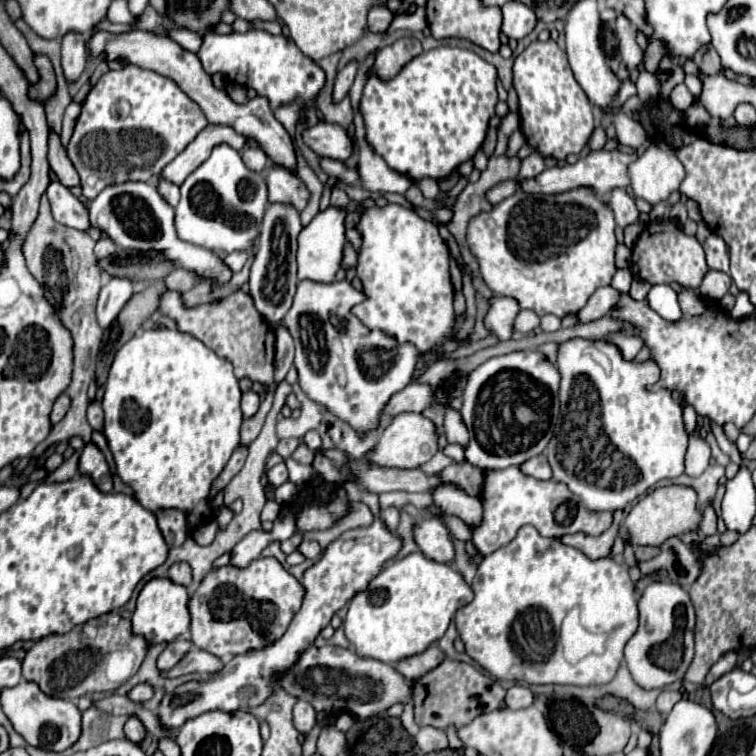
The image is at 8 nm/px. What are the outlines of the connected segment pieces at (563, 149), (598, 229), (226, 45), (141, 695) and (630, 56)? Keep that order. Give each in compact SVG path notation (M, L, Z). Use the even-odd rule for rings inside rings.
M536 40L514 60L514 88L520 100L520 122L528 144L542 156L556 160L580 154L594 130L592 104L574 80L566 52L554 40Z
M518 190L514 196L496 204L490 212L480 212L468 222L466 242L470 246L472 256L480 264L480 276L486 286L500 294L516 298L520 308L534 310L536 314L554 314L564 318L568 314L576 314L594 290L608 286L616 266L614 266L614 250L616 250L616 222L612 210L598 198L590 196L590 192L564 192L564 194L528 194ZM530 266L534 276L524 276L520 270Z
M252 28L248 32L230 32L230 34L208 32L204 36L202 48L198 50L198 58L202 60L202 66L208 74L222 74L228 82L234 82L234 84L240 84L240 86L246 86L246 88L254 88L258 96L268 98L272 110L286 106L286 104L294 102L296 98L302 100L304 108L314 106L316 98L318 98L318 94L320 94L320 90L324 88L324 82L326 82L324 70L312 58L302 54L300 48L290 38L286 38L284 34L274 36L274 34L268 34L266 30L254 30Z
M138 684L138 686L134 686L130 692L128 692L128 698L132 700L132 702L146 702L150 696L152 696L152 688L150 688L150 684Z
M618 16L616 24L614 24L614 34L618 38L618 54L622 58L622 62L626 64L626 68L632 72L634 68L638 68L638 64L642 62L642 48L636 42L636 30L632 28L630 20L626 20L624 16Z

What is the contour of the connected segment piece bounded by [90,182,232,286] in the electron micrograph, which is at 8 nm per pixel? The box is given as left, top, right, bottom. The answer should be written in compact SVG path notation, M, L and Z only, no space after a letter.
M126 182L104 188L96 200L90 202L90 224L100 232L106 232L118 246L136 252L160 252L176 268L196 272L204 280L212 280L214 286L222 286L232 278L232 270L218 254L178 240L174 228L174 208L150 182Z

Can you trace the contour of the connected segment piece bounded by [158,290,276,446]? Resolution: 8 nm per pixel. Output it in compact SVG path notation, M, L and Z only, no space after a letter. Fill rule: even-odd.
M166 290L160 296L160 306L158 310L170 318L174 318L178 322L178 328L182 332L192 334L194 338L202 340L208 348L212 348L220 358L226 358L234 364L234 374L236 378L250 378L254 382L266 384L268 394L266 400L262 400L260 410L252 416L252 418L243 419L240 428L240 446L248 446L258 432L262 430L262 420L266 418L266 412L272 408L272 396L274 396L274 330L270 330L270 326L264 322L262 314L256 310L252 298L248 294L234 292L232 296L220 300L220 302L210 302L210 304L202 304L196 308L184 308L180 294Z

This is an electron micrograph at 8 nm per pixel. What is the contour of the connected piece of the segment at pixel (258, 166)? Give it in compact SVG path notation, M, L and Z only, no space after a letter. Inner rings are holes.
M248 146L248 148L244 148L244 150L242 150L242 160L244 160L246 168L250 168L250 170L254 170L254 172L262 172L262 170L266 168L266 164L268 164L266 154L264 154L258 146Z

